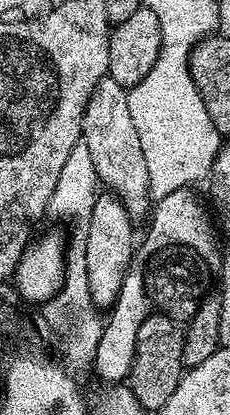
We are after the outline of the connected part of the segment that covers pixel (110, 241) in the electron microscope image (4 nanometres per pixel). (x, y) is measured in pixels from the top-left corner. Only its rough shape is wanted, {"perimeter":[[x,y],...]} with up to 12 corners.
{"perimeter":[[95,196],[83,233],[87,283],[112,308],[135,251],[123,202]]}

